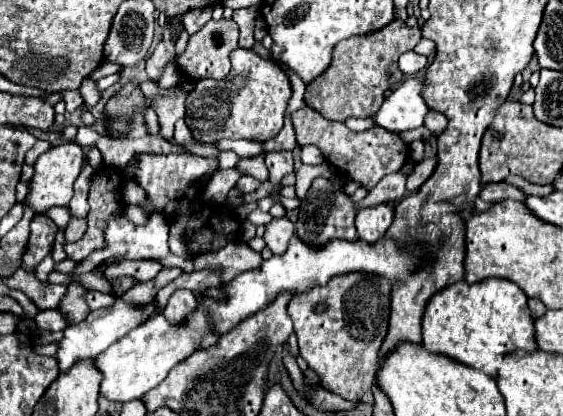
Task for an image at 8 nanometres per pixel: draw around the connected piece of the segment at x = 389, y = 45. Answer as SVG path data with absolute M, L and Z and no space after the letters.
M395 19L387 27L361 37L351 37L335 47L331 67L307 85L305 103L317 109L331 121L345 121L347 117L371 117L383 105L385 91L403 81L397 59L401 53L413 49L421 35L417 27L407 27Z

